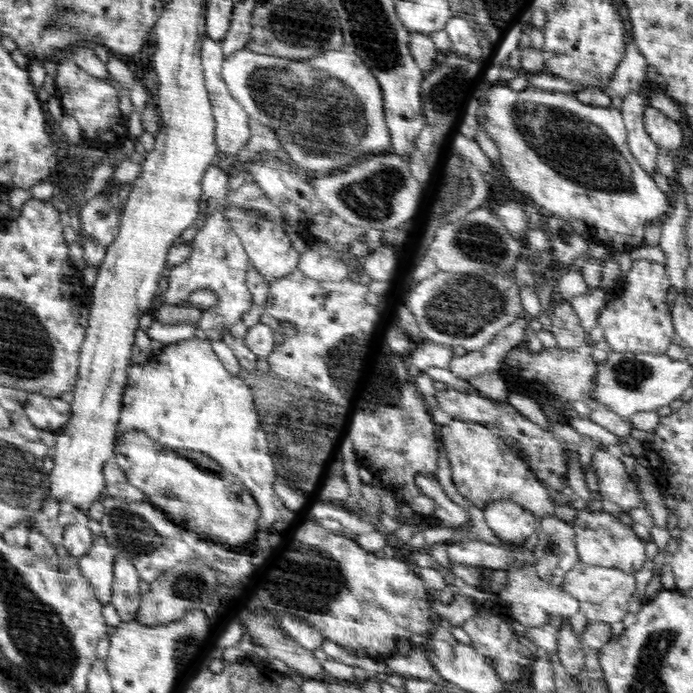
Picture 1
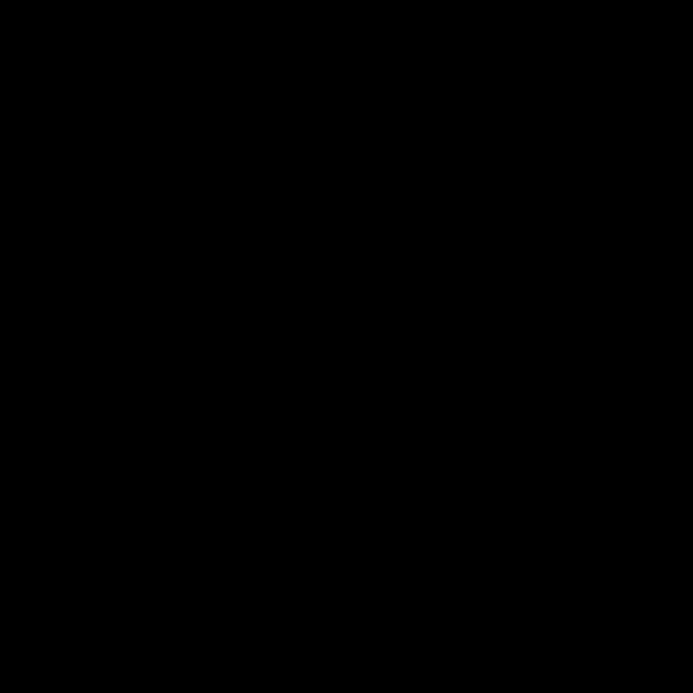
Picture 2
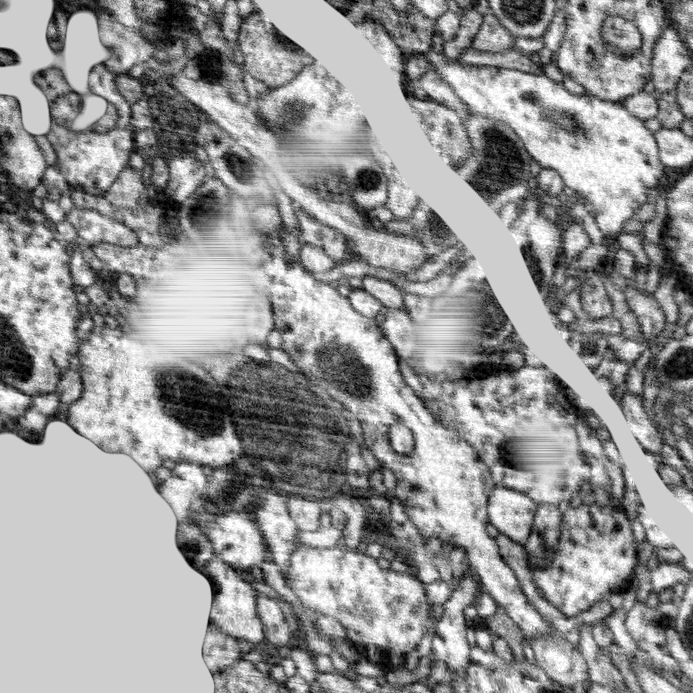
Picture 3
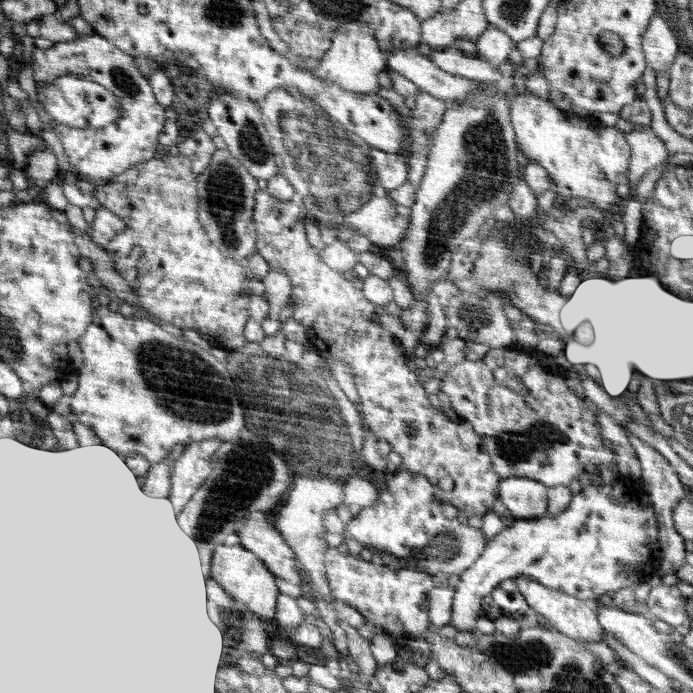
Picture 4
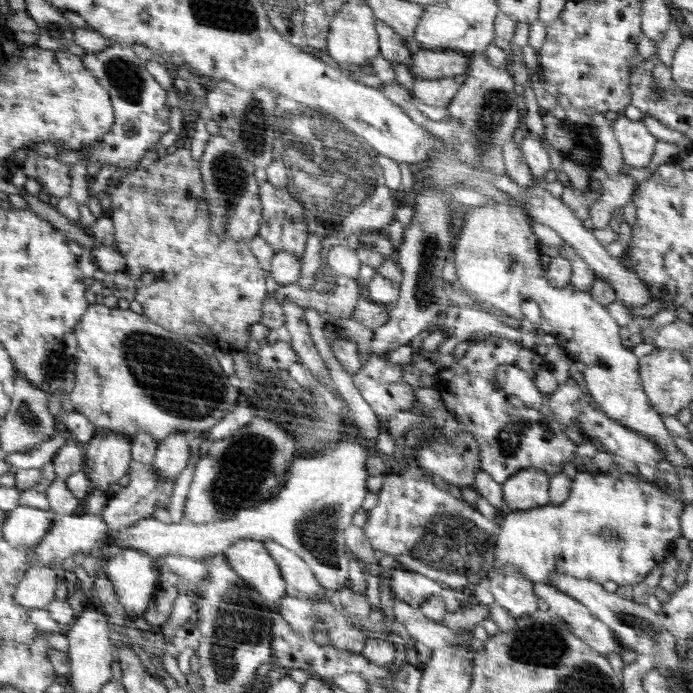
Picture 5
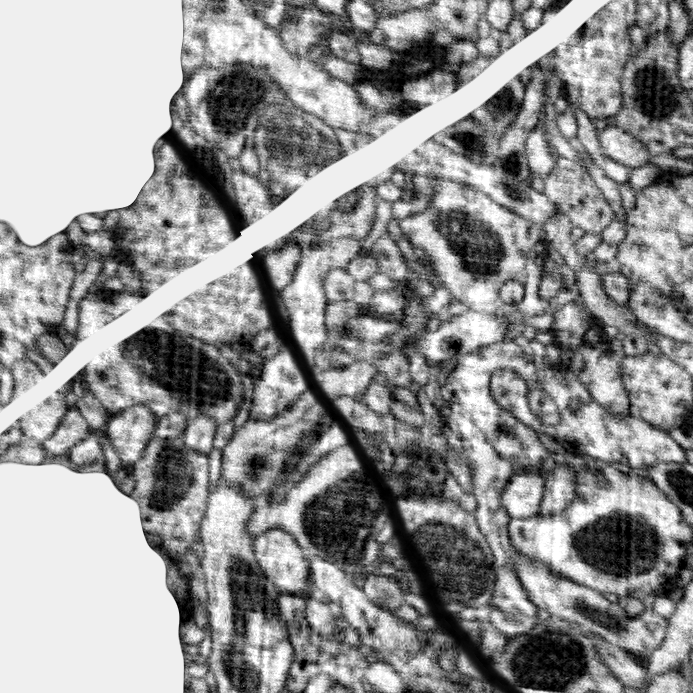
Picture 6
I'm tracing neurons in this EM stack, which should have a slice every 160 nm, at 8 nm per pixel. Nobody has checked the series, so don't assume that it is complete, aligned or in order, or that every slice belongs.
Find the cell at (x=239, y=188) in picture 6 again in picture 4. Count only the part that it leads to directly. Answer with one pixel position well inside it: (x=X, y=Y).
(x=341, y=325)

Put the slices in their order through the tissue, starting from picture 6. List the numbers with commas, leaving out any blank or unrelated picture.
6, 5, 4, 3, 1

